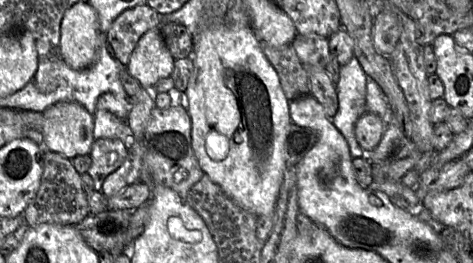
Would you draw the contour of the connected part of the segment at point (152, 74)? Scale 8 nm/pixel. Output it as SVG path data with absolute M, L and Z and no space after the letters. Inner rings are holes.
M154 28L139 40L125 68L143 88L152 90L160 80L171 77L174 64L160 29Z

